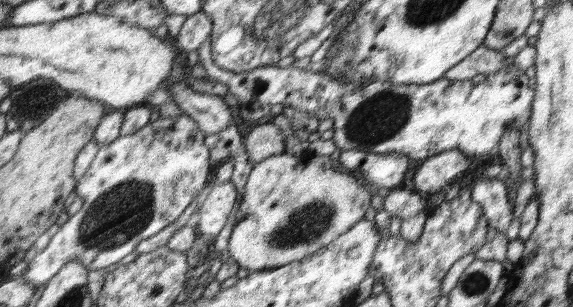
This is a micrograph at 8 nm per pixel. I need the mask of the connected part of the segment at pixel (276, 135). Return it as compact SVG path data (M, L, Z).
M268 121L258 124L243 137L249 159L256 165L270 156L285 152L284 134L280 127Z

